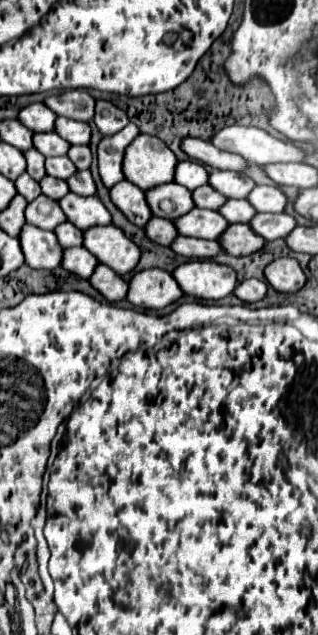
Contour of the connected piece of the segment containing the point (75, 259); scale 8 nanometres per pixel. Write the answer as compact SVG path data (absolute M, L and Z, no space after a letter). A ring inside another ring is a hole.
M84 246L80 248L66 248L62 258L62 268L66 268L72 274L78 274L80 278L88 278L94 274L94 268L98 266L98 260L94 254L90 254Z

